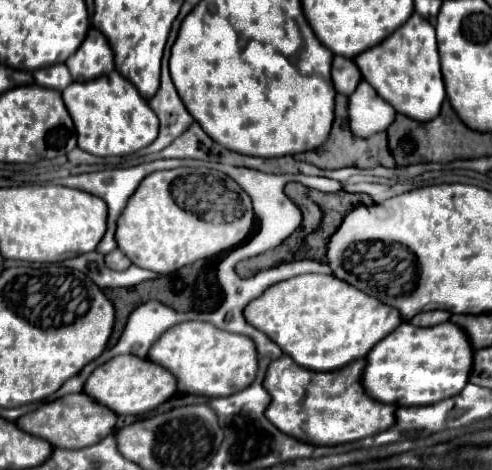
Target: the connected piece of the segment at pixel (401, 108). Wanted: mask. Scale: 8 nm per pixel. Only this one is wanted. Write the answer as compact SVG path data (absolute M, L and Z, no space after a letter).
M413 12L409 20L389 34L377 46L361 52L353 58L363 78L383 96L399 114L405 114L419 122L433 120L445 100L445 86L439 68L439 54L435 42L435 26Z

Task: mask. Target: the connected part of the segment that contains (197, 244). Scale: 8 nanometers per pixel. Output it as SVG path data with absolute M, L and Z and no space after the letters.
M175 168L141 180L117 220L115 242L135 266L171 274L195 260L239 246L251 226L251 200L229 176L209 168Z

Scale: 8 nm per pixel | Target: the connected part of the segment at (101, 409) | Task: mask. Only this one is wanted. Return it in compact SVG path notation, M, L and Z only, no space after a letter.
M67 394L63 398L57 398L53 402L41 404L37 410L21 416L17 420L17 426L37 438L43 438L49 442L53 448L65 448L65 450L77 450L85 448L89 444L97 444L97 440L103 440L115 430L117 424L117 414L87 394Z

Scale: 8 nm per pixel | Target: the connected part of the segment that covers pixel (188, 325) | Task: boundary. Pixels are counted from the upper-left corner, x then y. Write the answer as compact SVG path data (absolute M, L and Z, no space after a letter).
M183 322L169 328L169 332L149 348L147 358L165 366L177 378L177 394L231 396L247 388L257 372L255 344L247 336L229 334L207 322Z

